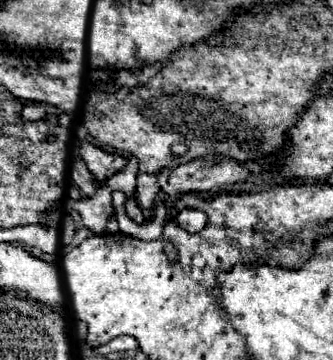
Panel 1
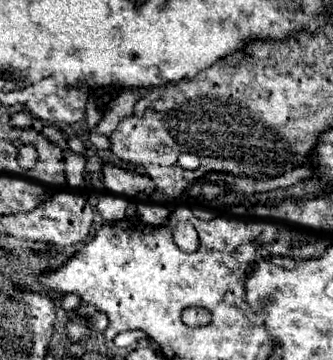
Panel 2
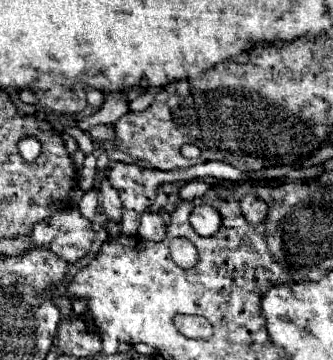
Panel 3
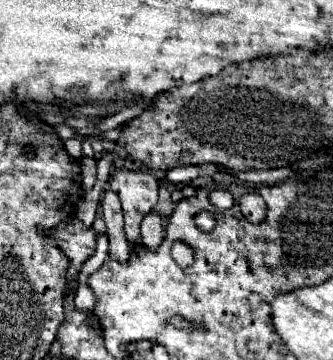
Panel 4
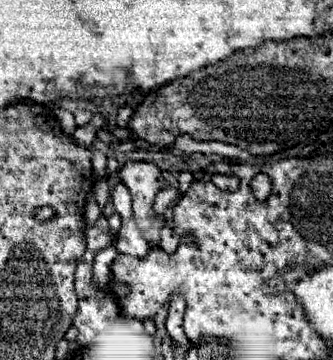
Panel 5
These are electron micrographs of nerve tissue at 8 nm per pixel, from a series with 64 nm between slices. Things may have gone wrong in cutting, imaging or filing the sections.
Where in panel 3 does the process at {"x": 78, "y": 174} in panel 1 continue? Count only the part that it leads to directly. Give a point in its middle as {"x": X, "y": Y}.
{"x": 113, "y": 208}

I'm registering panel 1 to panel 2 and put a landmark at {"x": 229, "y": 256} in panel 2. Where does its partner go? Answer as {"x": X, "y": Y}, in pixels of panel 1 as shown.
{"x": 214, "y": 272}

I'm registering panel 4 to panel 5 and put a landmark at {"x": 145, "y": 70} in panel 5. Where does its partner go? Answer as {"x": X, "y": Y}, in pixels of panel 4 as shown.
{"x": 142, "y": 85}

